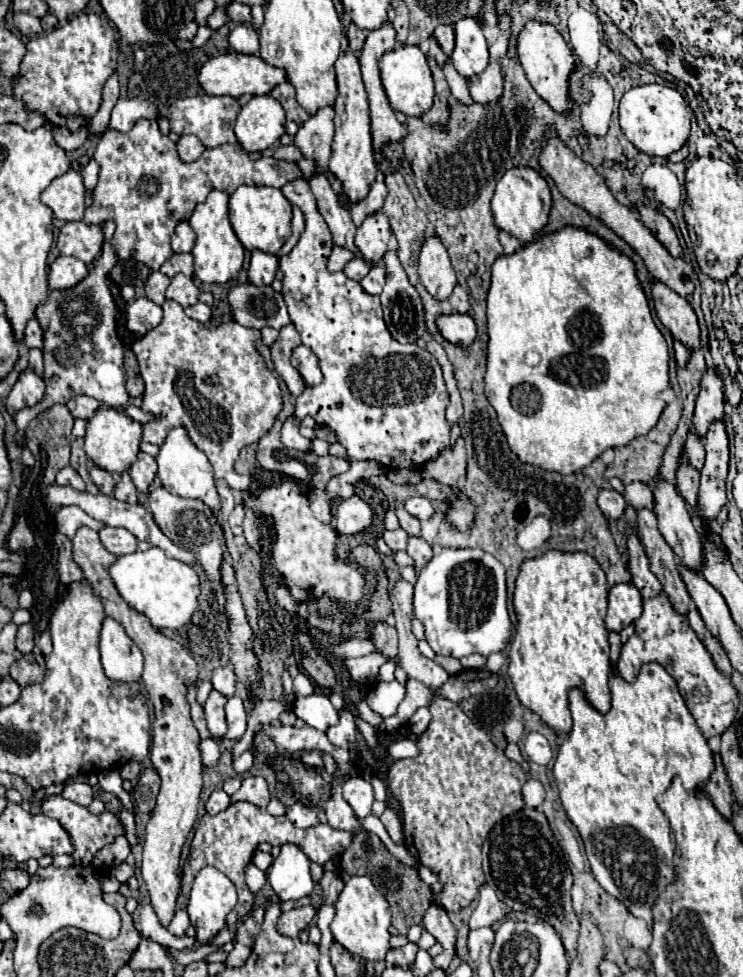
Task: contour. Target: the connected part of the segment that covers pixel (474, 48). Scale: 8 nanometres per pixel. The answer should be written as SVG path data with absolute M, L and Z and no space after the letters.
M462 18L454 26L454 36L456 44L450 60L458 74L466 78L470 78L472 74L482 74L490 60L482 26L472 18Z

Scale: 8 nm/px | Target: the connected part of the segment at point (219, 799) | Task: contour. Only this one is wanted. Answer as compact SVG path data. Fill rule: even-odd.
M214 790L212 796L210 796L208 802L206 802L206 812L214 816L214 814L226 810L228 806L230 806L230 796L228 796L224 790Z

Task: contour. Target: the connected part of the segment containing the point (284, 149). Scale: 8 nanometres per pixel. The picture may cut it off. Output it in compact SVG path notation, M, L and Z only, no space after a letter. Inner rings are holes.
M288 144L288 146L278 146L276 150L274 150L274 158L278 158L278 160L288 160L288 162L298 162L300 158L302 158L302 154L300 154L300 150L294 146L294 144Z

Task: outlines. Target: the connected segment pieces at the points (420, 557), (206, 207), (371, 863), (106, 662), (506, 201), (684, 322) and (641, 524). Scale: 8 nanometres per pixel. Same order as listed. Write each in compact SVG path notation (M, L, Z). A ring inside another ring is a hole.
M410 538L408 540L408 548L406 548L408 556L414 560L414 568L416 572L420 572L432 558L432 546L424 540L424 538Z
M212 190L208 194L208 198L198 204L190 216L190 226L196 232L196 244L192 250L194 256L194 274L202 280L202 282L230 282L236 280L242 262L244 262L244 246L240 244L238 236L234 234L230 220L228 220L228 194L222 190Z
M358 832L352 838L352 844L344 850L342 854L342 878L350 878L354 874L368 874L370 880L374 882L374 886L388 898L390 908L392 908L392 934L406 934L408 928L412 924L422 924L422 918L428 910L430 902L430 888L420 880L418 876L418 868L406 866L402 862L398 862L382 844L382 840L372 834L372 832Z
M104 618L100 632L102 666L110 680L138 682L142 676L142 652L114 618Z
M528 166L510 168L498 182L494 198L492 198L496 226L500 230L510 232L518 240L522 240L522 244L532 242L534 236L540 232L540 228L548 222L550 206L552 206L552 200L550 200L548 182L534 168L528 168Z
M652 280L652 296L656 314L664 328L668 328L688 350L700 350L698 318L688 300L656 280Z
M642 508L638 510L638 538L644 546L644 552L650 562L650 570L654 576L660 580L663 590L666 590L674 610L678 614L688 614L690 612L690 594L686 590L686 584L680 576L680 564L678 558L674 558L674 552L670 546L664 542L662 534L658 532L656 524L656 514L654 510Z

